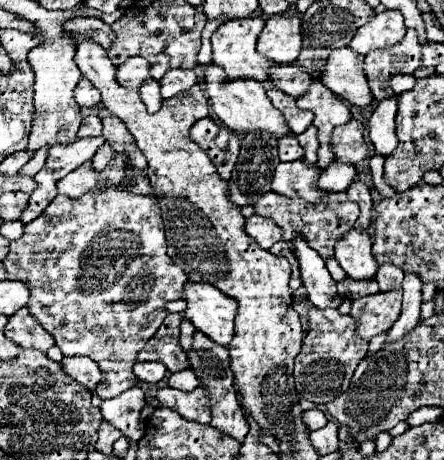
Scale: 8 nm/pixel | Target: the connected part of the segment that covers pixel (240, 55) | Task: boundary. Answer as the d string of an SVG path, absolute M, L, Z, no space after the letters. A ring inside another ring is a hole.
M248 17L248 19L230 19L214 31L214 35L212 35L214 63L224 67L224 71L228 73L230 79L238 79L238 77L248 77L248 79L256 79L256 81L268 79L266 69L272 65L272 61L256 51L256 39L258 39L262 27L264 27L262 17L256 17L256 19Z

